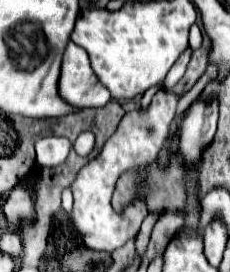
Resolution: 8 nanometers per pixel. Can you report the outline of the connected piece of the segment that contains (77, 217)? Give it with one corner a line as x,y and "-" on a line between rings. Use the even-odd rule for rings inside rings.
159,90
153,96
149,110
125,114
123,120
119,122
119,128
113,134
113,138
109,138
109,142
105,142
101,154
97,154
91,162
87,162
79,170
79,174
73,182
75,202
73,202
73,210
69,212
69,218
71,218
73,228
81,234
81,240
89,250
113,252
113,250
121,248
127,240
133,240
137,236
141,222
147,216
147,204
143,204
143,200
135,200
137,204
127,204
121,214
115,212
111,208
111,196
115,190
115,182
123,172
143,170
157,158
157,152
161,150
161,146
167,138
167,132
169,132
169,124
175,116
177,102
179,102
179,98
175,94

